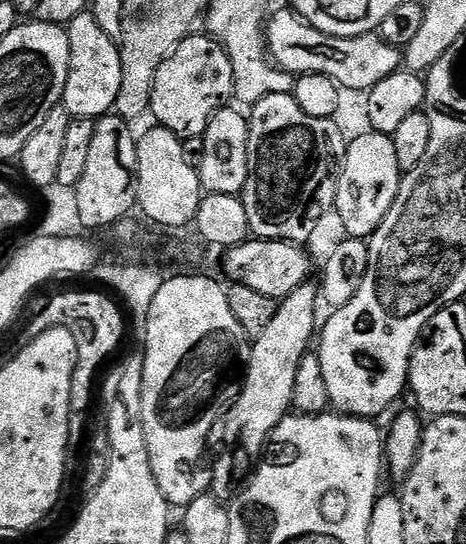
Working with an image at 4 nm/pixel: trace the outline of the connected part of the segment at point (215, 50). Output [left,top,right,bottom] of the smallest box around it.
[149,34,234,140]

